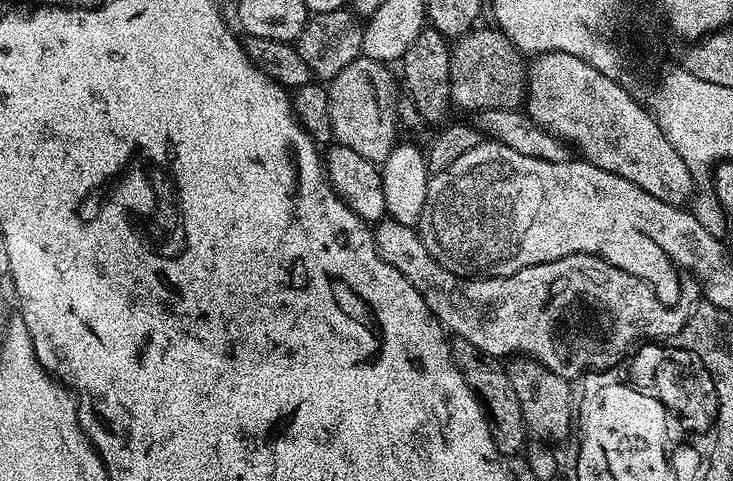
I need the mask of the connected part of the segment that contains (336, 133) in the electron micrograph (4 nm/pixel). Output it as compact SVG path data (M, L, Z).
M361 55L354 62L350 62L350 66L346 66L346 70L342 70L342 74L335 76L327 85L330 98L330 120L335 143L350 146L350 150L362 154L362 158L366 158L371 164L377 166L384 164L390 157L398 143L396 135L399 134L400 127L402 127L398 99L396 100L398 80L397 77L396 80L392 77L388 68L387 63L380 63Z

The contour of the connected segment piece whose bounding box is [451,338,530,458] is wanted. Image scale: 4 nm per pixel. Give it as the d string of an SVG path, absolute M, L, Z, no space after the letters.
M459 338L453 339L451 345L452 357L462 378L484 406L494 446L498 446L500 455L505 458L513 458L512 456L518 455L519 452L521 455L529 443L530 433L528 427L524 425L522 406L518 406L518 394L514 394L514 386L510 386L505 361L498 356L487 356L478 350L478 346Z

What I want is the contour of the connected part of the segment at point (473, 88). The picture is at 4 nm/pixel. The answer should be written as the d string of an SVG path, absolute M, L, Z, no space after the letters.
M495 26L473 27L471 32L455 37L450 48L450 94L453 105L465 108L469 114L494 110L495 108L519 109L526 100L526 60L519 48L514 47L510 38Z

